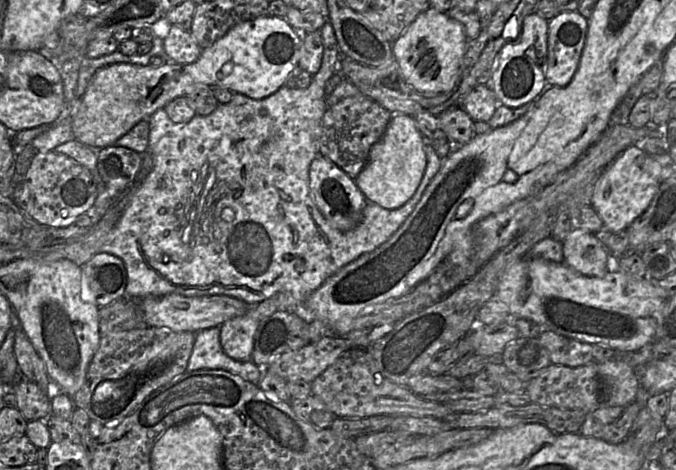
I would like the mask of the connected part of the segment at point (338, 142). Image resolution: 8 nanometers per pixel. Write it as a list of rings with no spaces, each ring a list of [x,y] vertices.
[[[364,95],[342,99],[324,112],[319,153],[355,179],[364,168],[371,147],[382,137],[392,116],[379,103]]]

